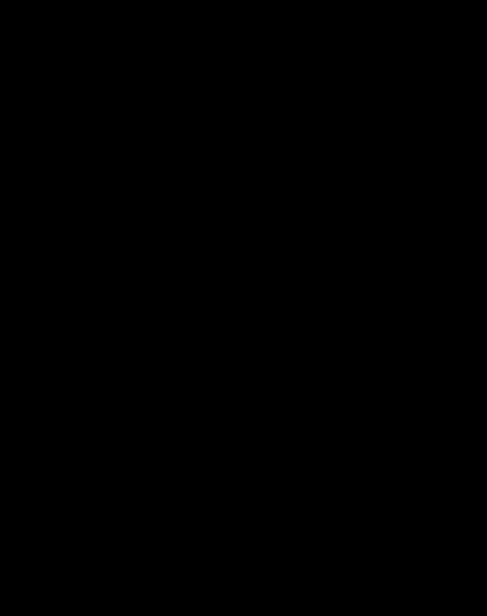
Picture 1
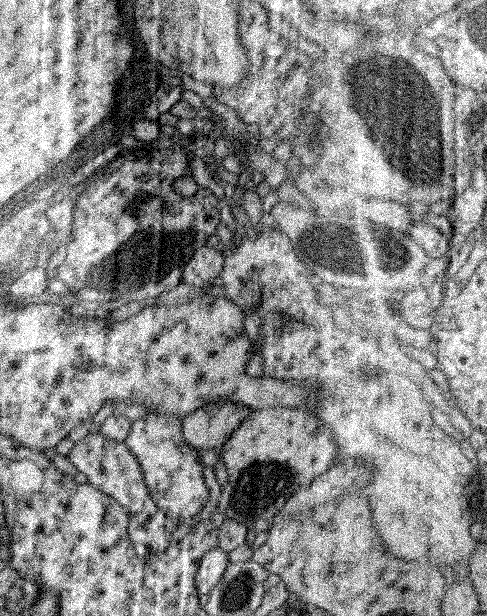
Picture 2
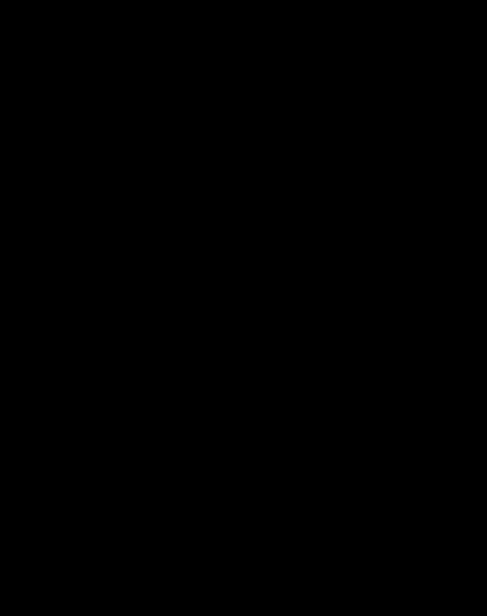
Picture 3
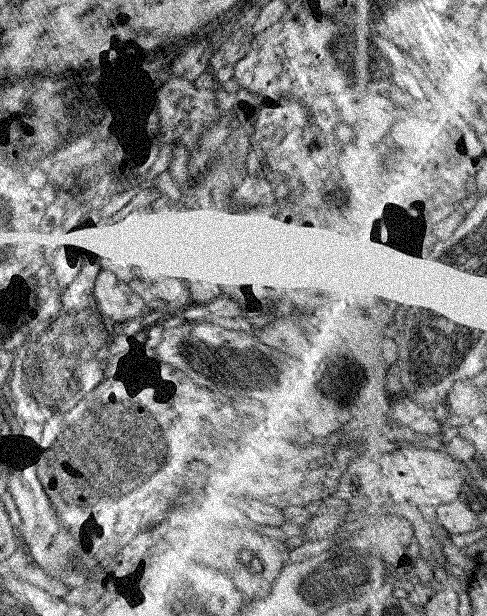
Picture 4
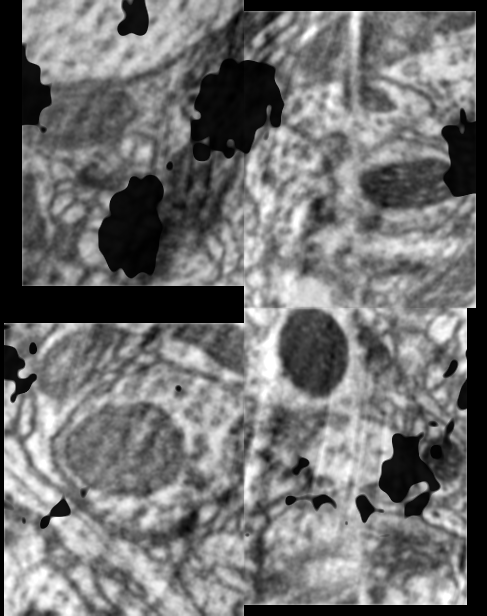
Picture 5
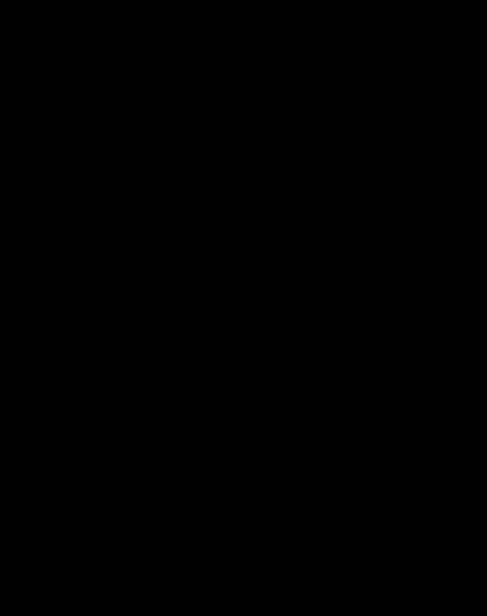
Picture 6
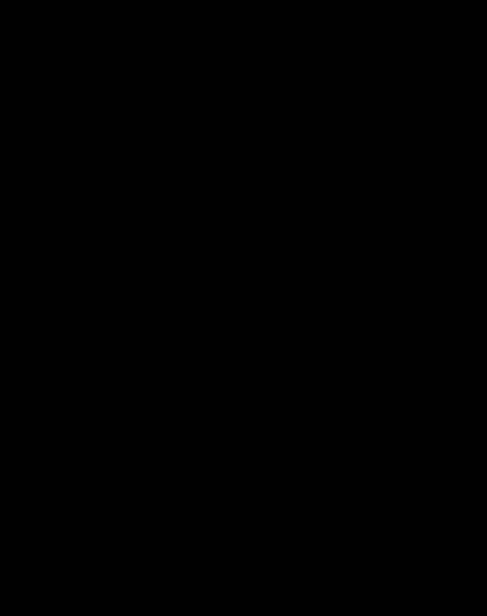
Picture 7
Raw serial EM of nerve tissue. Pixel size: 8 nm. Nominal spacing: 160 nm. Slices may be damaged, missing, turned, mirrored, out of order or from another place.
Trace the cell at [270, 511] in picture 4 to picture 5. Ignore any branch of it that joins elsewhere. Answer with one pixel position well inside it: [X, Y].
[232, 550]

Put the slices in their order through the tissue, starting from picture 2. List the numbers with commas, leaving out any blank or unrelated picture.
2, 5, 4

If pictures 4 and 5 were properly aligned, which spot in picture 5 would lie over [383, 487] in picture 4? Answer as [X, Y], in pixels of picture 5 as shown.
[363, 465]

